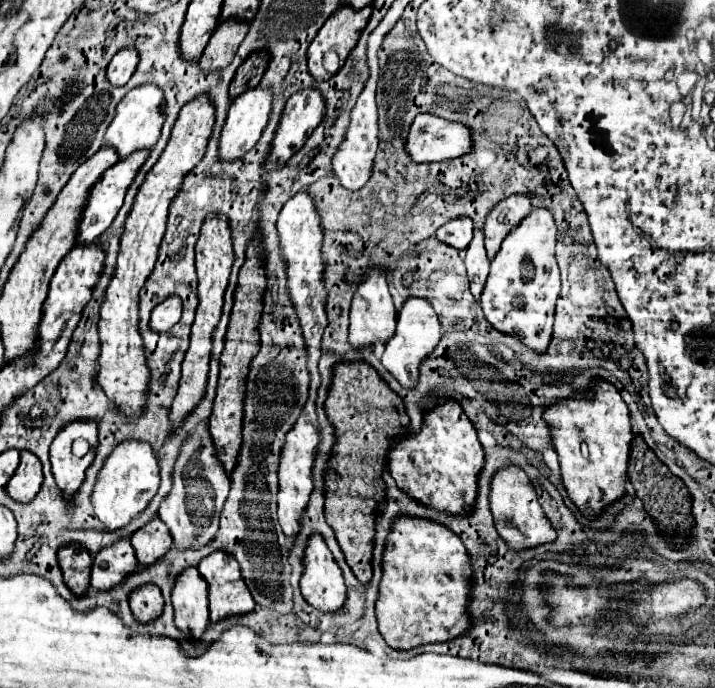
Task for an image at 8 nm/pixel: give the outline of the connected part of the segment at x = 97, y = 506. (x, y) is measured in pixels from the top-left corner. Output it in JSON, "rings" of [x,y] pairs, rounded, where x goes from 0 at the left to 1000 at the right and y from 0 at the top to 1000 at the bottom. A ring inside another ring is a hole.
{"rings":[[[176,638],[165,650],[159,650],[159,656],[137,685],[137,696],[129,714],[131,746],[148,763],[148,769],[168,769],[207,734],[207,728],[218,719],[221,705],[221,673],[213,647],[193,638]]]}

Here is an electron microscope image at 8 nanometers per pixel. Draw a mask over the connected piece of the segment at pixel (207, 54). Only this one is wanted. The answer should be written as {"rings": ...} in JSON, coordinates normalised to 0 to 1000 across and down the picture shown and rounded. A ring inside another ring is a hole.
{"rings":[[[327,28],[308,33],[285,71],[277,97],[283,103],[310,103],[316,94],[322,94],[336,63],[344,54],[344,45],[347,33],[336,33]]]}

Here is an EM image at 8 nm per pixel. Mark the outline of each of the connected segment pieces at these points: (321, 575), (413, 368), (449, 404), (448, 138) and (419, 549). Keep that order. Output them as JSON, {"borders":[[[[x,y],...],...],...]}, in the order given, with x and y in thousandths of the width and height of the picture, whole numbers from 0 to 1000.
{"borders":[[[[439,775],[422,810],[422,868],[445,888],[470,888],[481,879],[484,850],[456,786]]],[[[571,432],[557,452],[554,461],[554,484],[545,490],[540,499],[537,516],[534,516],[534,531],[562,557],[562,563],[579,563],[585,554],[585,533],[590,522],[596,522],[604,507],[613,501],[621,478],[607,455],[607,446],[593,435],[593,432]]],[[[613,583],[601,600],[593,600],[587,626],[557,635],[543,658],[543,685],[565,717],[613,743],[643,749],[663,737],[674,673],[677,656],[666,635],[666,624],[641,583]]],[[[585,167],[571,190],[568,222],[579,237],[604,237],[643,228],[660,217],[657,188],[607,167]]],[[[557,749],[548,757],[534,810],[534,844],[526,874],[529,914],[551,943],[618,935],[657,911],[652,876],[660,827],[646,783],[618,760]]]]}

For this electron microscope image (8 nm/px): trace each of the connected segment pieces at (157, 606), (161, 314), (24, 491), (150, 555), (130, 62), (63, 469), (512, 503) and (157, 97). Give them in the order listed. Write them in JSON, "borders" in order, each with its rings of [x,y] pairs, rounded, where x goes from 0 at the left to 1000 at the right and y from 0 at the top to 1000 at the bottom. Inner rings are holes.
{"borders":[[[[215,847],[196,850],[182,862],[182,885],[187,897],[199,906],[218,900],[227,891],[227,882],[229,882],[229,871]]],[[[235,432],[229,440],[218,443],[213,449],[213,458],[210,458],[210,478],[215,478],[218,484],[227,484],[227,481],[238,481],[241,472],[252,464],[252,455],[255,455],[255,440],[249,432]]],[[[28,656],[28,676],[20,685],[17,699],[8,705],[8,714],[14,717],[17,725],[22,728],[45,728],[48,719],[56,714],[59,705],[59,673],[48,658],[42,656]]],[[[215,749],[199,769],[193,769],[182,781],[182,786],[185,786],[190,810],[199,821],[210,821],[210,818],[221,815],[224,810],[229,810],[241,792],[238,772],[232,769],[232,763],[227,760],[227,754],[221,749]]],[[[171,71],[157,83],[148,100],[148,115],[154,118],[154,124],[171,126],[185,112],[190,94],[193,94],[193,77],[187,71]]],[[[101,612],[90,618],[81,632],[73,641],[70,650],[70,670],[73,670],[73,688],[81,702],[81,708],[90,714],[92,722],[109,714],[109,708],[117,699],[117,685],[129,673],[134,661],[134,647],[137,647],[137,621],[134,612]],[[103,638],[120,638],[126,644],[126,653],[117,664],[106,664],[101,658],[101,644]]],[[[708,676],[691,688],[691,693],[685,699],[685,740],[688,740],[691,760],[694,760],[699,781],[716,798],[747,795],[747,792],[758,792],[764,786],[778,783],[778,772],[769,763],[769,757],[764,754],[764,749],[752,731],[747,705],[741,705],[738,690],[724,676]]],[[[204,121],[179,132],[176,141],[165,150],[165,161],[148,188],[145,211],[159,214],[168,231],[179,228],[179,222],[187,222],[187,217],[213,217],[224,199],[224,188],[229,179],[227,147],[229,147],[227,132],[213,121]]]]}

